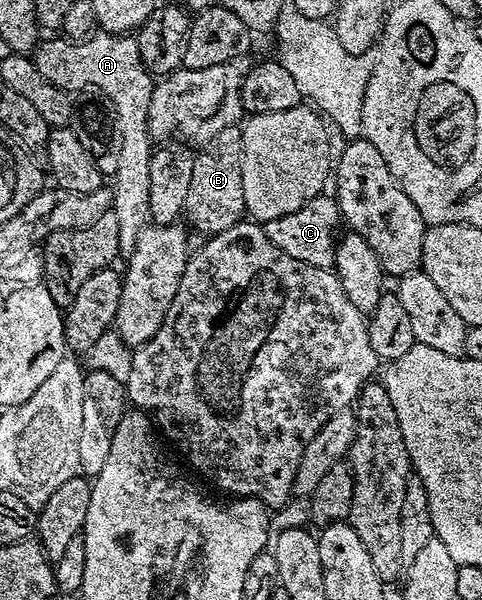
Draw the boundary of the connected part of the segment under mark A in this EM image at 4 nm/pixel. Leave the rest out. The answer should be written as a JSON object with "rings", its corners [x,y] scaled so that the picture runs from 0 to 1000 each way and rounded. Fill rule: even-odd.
{"rings":[[[199,53],[170,67],[141,67],[131,60],[106,60],[100,63],[106,63],[100,67],[100,70],[89,67],[79,72],[77,82],[68,90],[68,102],[73,112],[77,113],[77,120],[85,120],[85,127],[93,127],[93,133],[102,133],[114,143],[131,145],[131,148],[141,153],[158,153],[156,150],[207,150],[207,153],[214,155],[207,158],[212,158],[220,168],[230,170],[234,173],[234,180],[243,180],[243,193],[251,193],[251,268],[243,272],[243,287],[234,293],[239,310],[234,308],[230,348],[239,352],[239,358],[243,360],[247,422],[255,427],[268,427],[284,413],[284,400],[293,393],[293,387],[313,370],[313,355],[309,353],[309,280],[317,255],[317,232],[313,228],[313,222],[309,220],[309,173],[313,172],[313,162],[317,160],[317,153],[324,147],[324,138],[317,135],[317,123],[307,117],[303,107],[295,103],[293,87],[288,85],[288,77],[282,65],[261,57],[216,57],[212,53]]]}

